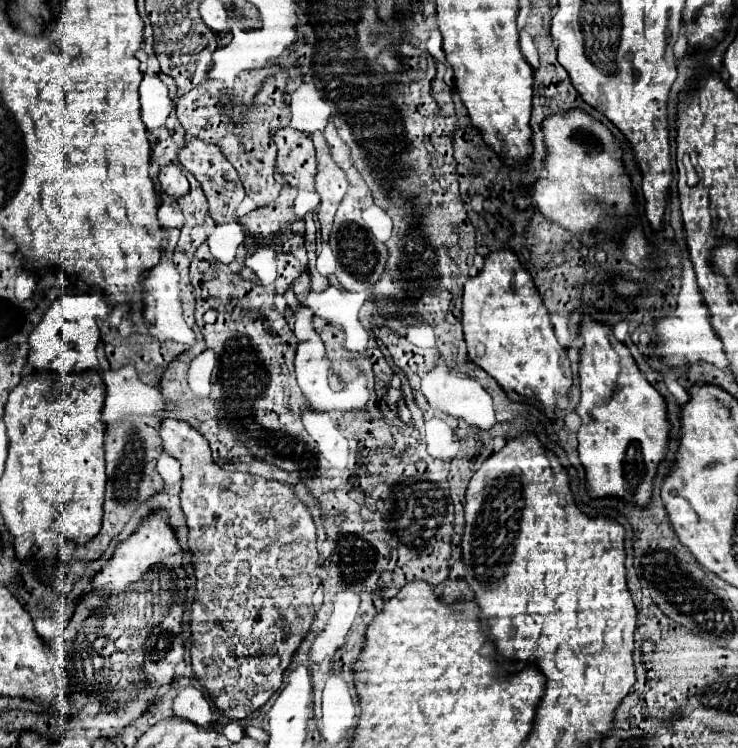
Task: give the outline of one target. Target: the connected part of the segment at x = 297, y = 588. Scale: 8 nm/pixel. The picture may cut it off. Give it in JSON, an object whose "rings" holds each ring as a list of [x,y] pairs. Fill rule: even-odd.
{"rings":[[[169,417],[161,421],[159,433],[165,451],[179,459],[183,471],[181,507],[187,517],[189,549],[193,551],[191,563],[197,577],[197,593],[189,619],[193,633],[193,671],[223,715],[245,719],[281,687],[281,675],[289,659],[311,627],[315,615],[311,597],[319,587],[315,573],[319,555],[315,547],[315,525],[307,507],[287,485],[249,473],[225,471],[215,465],[209,441],[191,423]]]}

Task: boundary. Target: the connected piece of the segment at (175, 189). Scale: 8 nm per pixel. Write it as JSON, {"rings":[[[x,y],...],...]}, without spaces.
{"rings":[[[179,165],[163,167],[157,179],[159,179],[161,191],[163,191],[165,195],[169,195],[169,197],[183,197],[183,195],[187,195],[187,191],[189,191],[189,181],[187,181],[185,175],[181,173]]]}

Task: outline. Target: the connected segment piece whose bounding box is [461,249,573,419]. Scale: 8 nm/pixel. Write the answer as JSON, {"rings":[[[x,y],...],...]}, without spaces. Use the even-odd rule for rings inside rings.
{"rings":[[[499,249],[491,251],[485,257],[483,269],[465,281],[463,289],[463,333],[465,333],[465,343],[469,349],[469,359],[485,369],[503,389],[505,393],[513,399],[515,393],[521,397],[535,397],[541,401],[545,407],[547,417],[553,419],[555,415],[555,393],[569,393],[571,387],[571,367],[569,359],[565,355],[565,349],[559,345],[555,331],[549,321],[549,311],[545,309],[539,291],[535,283],[531,281],[531,275],[521,267],[517,255],[511,249]]]}

